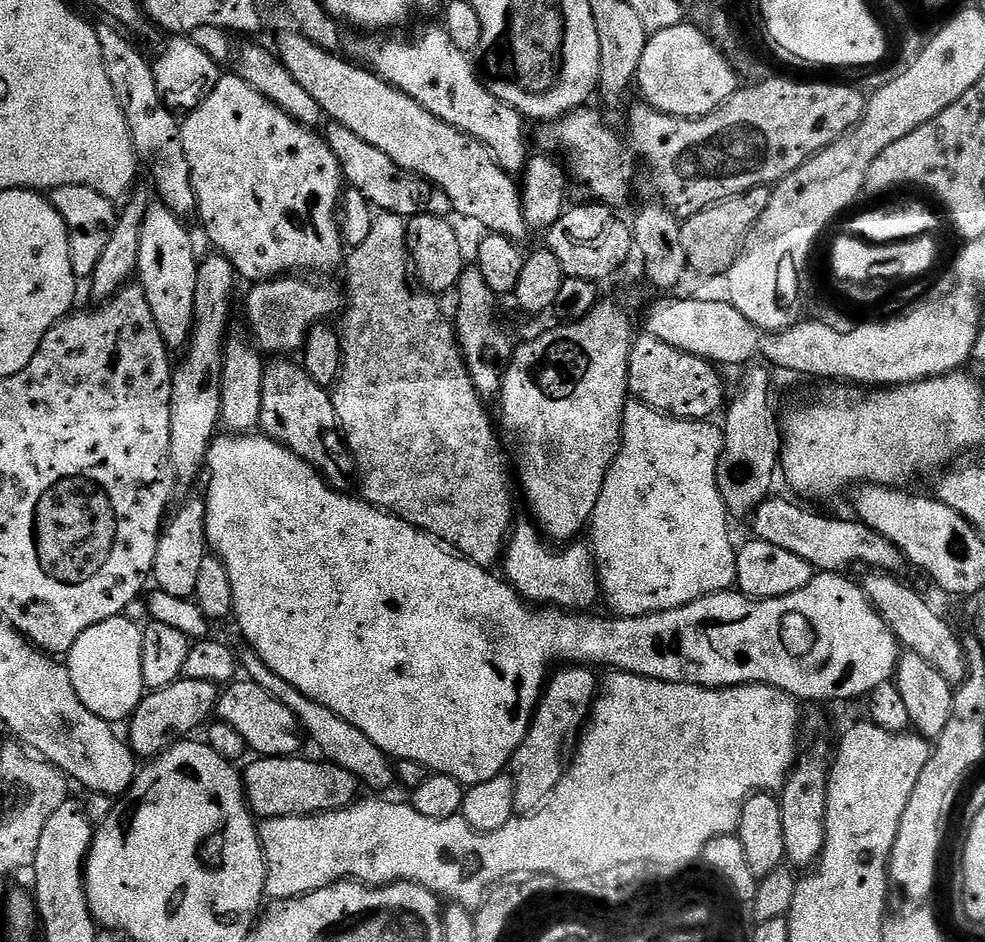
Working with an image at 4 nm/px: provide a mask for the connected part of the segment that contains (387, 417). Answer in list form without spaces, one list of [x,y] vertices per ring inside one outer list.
[[[377,211],[372,218],[372,225],[370,226],[370,238],[366,238],[366,242],[362,242],[357,248],[351,249],[346,256],[346,268],[348,264],[348,300],[346,296],[346,307],[344,312],[344,325],[339,325],[338,331],[340,333],[340,345],[342,346],[342,354],[344,355],[344,364],[340,368],[340,379],[336,381],[334,387],[331,389],[330,395],[334,402],[334,410],[336,411],[336,417],[340,423],[340,431],[344,433],[344,440],[348,444],[349,450],[352,451],[352,461],[356,463],[356,470],[358,473],[358,484],[364,487],[362,492],[363,499],[368,503],[373,504],[376,508],[383,508],[392,513],[393,516],[402,518],[406,522],[410,522],[416,528],[419,528],[421,532],[427,532],[429,536],[435,538],[437,541],[443,542],[449,549],[455,550],[459,555],[463,556],[465,560],[469,560],[472,564],[477,564],[480,568],[491,569],[492,564],[499,565],[501,563],[505,547],[508,543],[508,537],[514,527],[514,519],[512,520],[512,492],[508,489],[508,476],[504,473],[504,452],[500,449],[501,437],[498,435],[497,425],[488,417],[488,408],[486,405],[485,397],[480,395],[480,392],[474,386],[474,382],[470,378],[468,373],[468,365],[464,362],[464,354],[460,350],[458,343],[458,337],[454,331],[454,324],[451,319],[448,320],[444,317],[444,312],[440,309],[440,304],[433,293],[425,290],[423,287],[414,285],[413,277],[410,275],[410,257],[408,254],[408,225],[405,217],[396,216],[394,213],[386,213]]]

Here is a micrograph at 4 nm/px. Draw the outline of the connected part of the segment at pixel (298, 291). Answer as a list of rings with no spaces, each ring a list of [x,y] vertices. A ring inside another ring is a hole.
[[[277,278],[265,280],[253,287],[256,289],[248,296],[248,324],[252,327],[253,334],[256,335],[255,343],[265,353],[299,353],[303,349],[308,333],[317,324],[327,321],[329,319],[327,316],[336,307],[338,307],[337,309],[341,307],[341,297],[339,300],[332,292],[324,293],[318,285],[311,284],[308,280],[311,279]]]

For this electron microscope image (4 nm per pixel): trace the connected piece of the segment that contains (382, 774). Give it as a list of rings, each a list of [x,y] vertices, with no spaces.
[[[244,646],[241,649],[238,652],[238,664],[243,675],[258,686],[262,686],[262,690],[266,690],[266,694],[270,694],[270,698],[278,698],[278,702],[282,702],[282,706],[286,706],[297,716],[301,729],[307,735],[308,732],[312,735],[313,742],[320,747],[321,754],[319,753],[319,755],[327,763],[336,764],[342,770],[346,770],[363,787],[365,784],[368,788],[388,788],[394,784],[393,761],[381,748],[374,746],[374,742],[370,742],[370,738],[366,738],[366,734],[362,734],[362,730],[350,726],[350,722],[346,722],[326,706],[311,700],[309,696],[302,694],[294,686],[290,686],[290,682],[278,678],[278,674],[274,674],[274,670],[270,670],[262,662],[262,658],[258,658],[258,654],[253,648]]]

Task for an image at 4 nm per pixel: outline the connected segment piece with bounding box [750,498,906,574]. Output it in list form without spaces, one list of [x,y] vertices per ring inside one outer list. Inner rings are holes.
[[[766,499],[756,507],[755,512],[750,517],[750,523],[752,523],[751,535],[762,542],[770,542],[770,546],[782,546],[782,550],[790,550],[790,554],[798,554],[798,558],[805,560],[817,573],[843,573],[848,570],[844,568],[852,568],[855,564],[865,564],[865,569],[889,574],[899,573],[899,568],[905,567],[906,561],[898,550],[898,546],[894,546],[894,542],[882,538],[882,534],[878,534],[872,528],[867,528],[864,524],[861,524],[859,519],[835,520],[832,516],[819,516],[816,512],[807,512],[802,505],[795,504],[795,502],[800,503],[795,499],[792,499],[793,501],[776,499]]]

